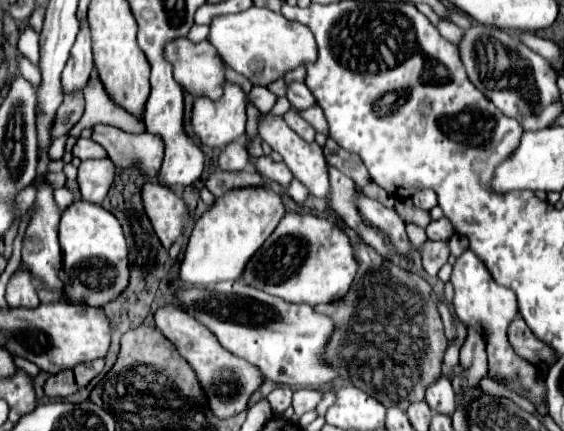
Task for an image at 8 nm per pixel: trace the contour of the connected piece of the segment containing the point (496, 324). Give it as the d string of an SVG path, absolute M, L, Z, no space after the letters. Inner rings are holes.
M466 250L454 264L450 282L454 284L454 314L460 318L462 324L466 324L468 328L482 328L484 330L484 338L486 338L486 352L488 352L488 374L496 380L502 380L504 386L530 400L532 404L546 404L546 382L542 380L540 370L522 360L522 356L518 356L514 352L514 348L510 348L508 342L508 326L514 320L514 316L518 314L518 304L516 304L516 294L500 284L494 282L494 278L490 276L488 268L484 266L484 262L472 252Z

